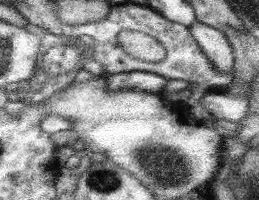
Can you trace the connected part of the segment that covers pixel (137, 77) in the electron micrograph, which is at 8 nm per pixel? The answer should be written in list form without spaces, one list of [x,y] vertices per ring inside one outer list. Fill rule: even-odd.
[[[129,71],[109,74],[107,76],[107,90],[116,90],[120,88],[132,88],[133,90],[143,92],[158,93],[162,91],[167,79],[161,75],[145,71]]]

